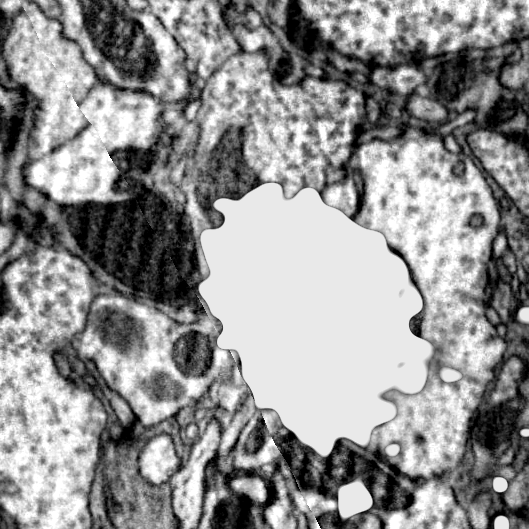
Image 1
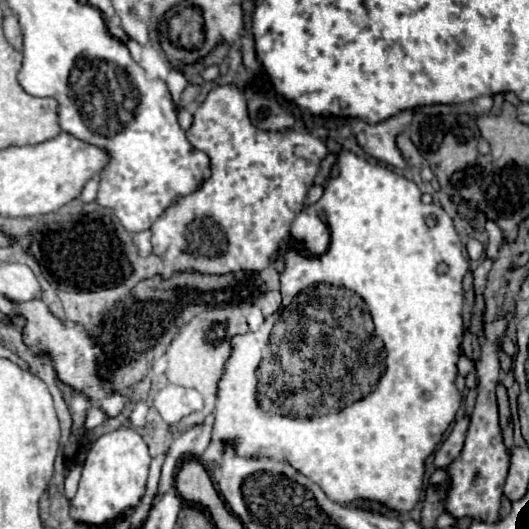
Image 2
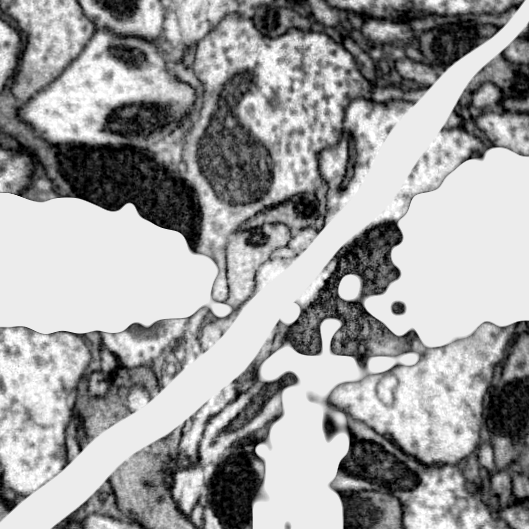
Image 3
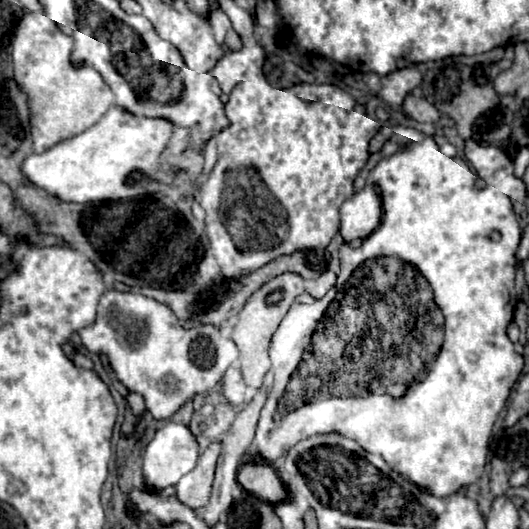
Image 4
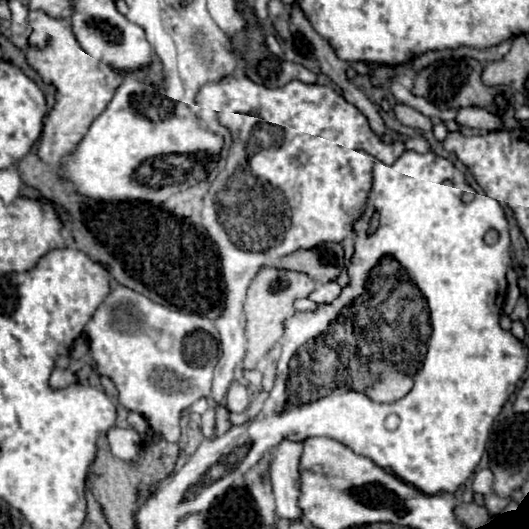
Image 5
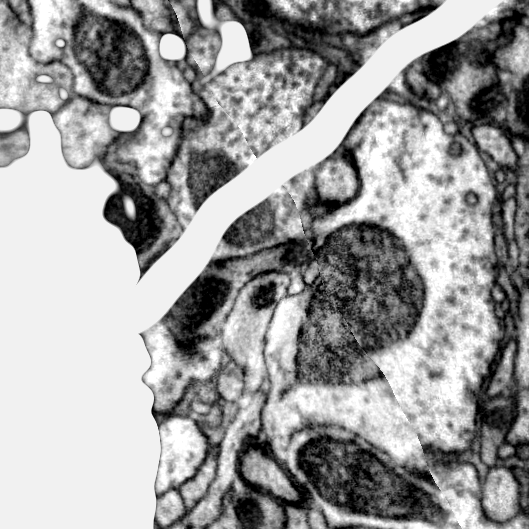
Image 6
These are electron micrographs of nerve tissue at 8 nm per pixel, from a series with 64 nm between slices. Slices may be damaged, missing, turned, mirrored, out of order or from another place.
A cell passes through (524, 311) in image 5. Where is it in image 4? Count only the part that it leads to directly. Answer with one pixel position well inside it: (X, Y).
(521, 310)

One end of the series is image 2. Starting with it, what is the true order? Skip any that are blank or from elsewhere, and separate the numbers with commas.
2, 6, 4, 1, 3, 5

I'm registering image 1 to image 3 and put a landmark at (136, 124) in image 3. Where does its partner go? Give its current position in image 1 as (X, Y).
(138, 162)

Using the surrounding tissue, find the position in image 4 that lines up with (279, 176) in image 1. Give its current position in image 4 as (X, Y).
(298, 192)

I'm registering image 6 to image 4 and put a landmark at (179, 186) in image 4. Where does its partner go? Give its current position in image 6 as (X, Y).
(145, 165)

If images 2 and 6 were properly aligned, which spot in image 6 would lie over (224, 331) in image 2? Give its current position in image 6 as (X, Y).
(270, 299)

